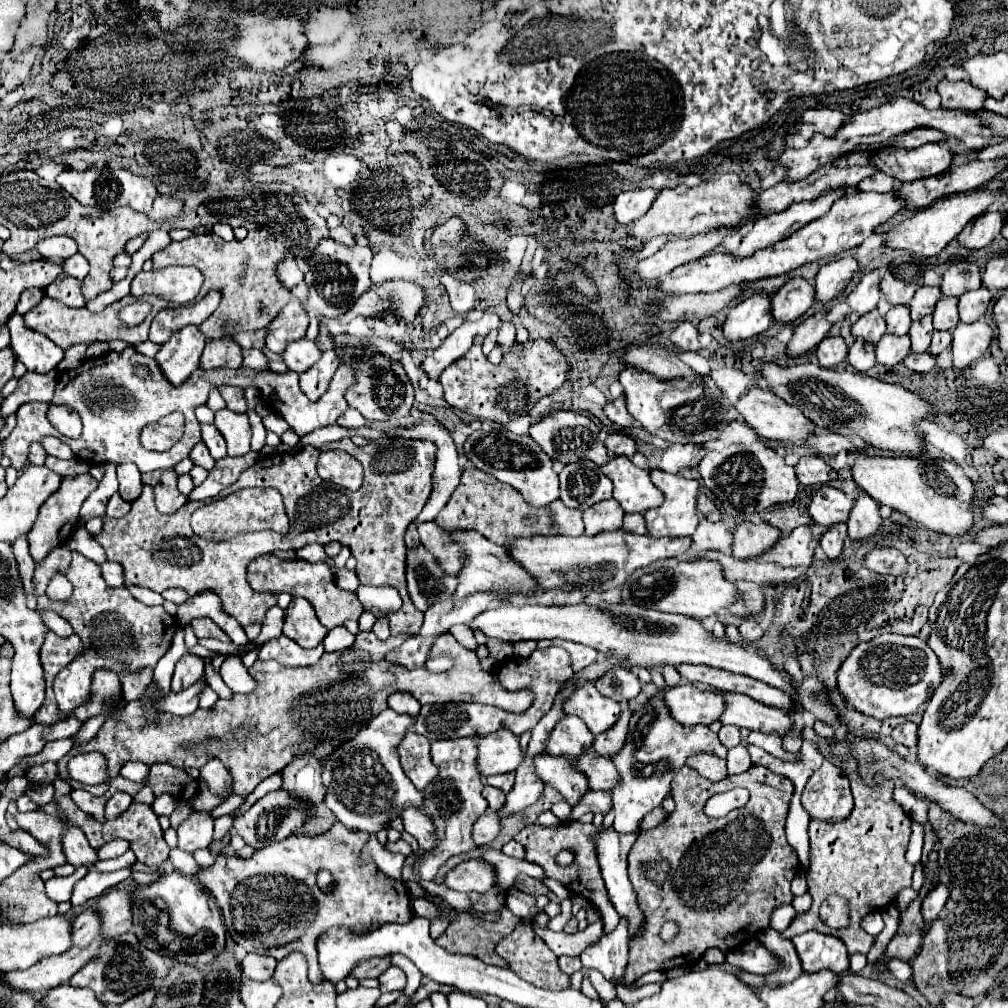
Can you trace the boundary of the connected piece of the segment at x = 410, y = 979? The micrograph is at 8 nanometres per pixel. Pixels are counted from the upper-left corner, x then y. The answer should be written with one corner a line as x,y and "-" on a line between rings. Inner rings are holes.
389,954
387,958
391,960
391,964
397,964
397,966
403,968
403,972
407,974
407,986
405,986
403,994
411,998
411,996
415,994
415,990
421,986
421,976
423,976
423,974
413,966
413,962
411,962
409,958
405,958
405,956
401,956
401,954

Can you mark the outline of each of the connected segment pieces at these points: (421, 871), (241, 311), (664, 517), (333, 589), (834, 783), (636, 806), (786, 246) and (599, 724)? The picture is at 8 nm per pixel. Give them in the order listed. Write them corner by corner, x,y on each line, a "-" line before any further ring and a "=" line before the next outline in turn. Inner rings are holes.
473,738
439,740
439,742
431,744
431,760
439,768
439,774
423,790
423,796
425,796
423,812
431,818
431,822
435,826
437,844
433,850
415,854
417,858
413,864
413,872
419,874
421,880
433,880
439,866
447,858
475,848
473,840
471,840
471,826
487,810
487,800
483,800
483,796
481,796
483,780
481,780
479,772
475,770
475,758
477,758
477,746
475,746
=
251,230
245,240
231,242
221,240
217,234
201,234
181,242
171,242
165,250
153,254
153,268
165,268
173,264
197,266
205,276
205,282
195,300
201,300
207,290
219,290
223,294
217,314
211,314
211,318
203,322
201,330
207,338
217,338
225,332
223,324
229,322
231,332
257,330
267,326
275,318
275,314
291,300
291,294
275,278
275,264
281,260
281,256
283,252
277,246
275,238
261,230
=
653,468
651,472
653,484
665,494
665,502
653,510
645,512
645,522
647,530
655,538
663,536
693,536
697,528
697,494
699,494
699,482
695,478
685,478
681,474
669,474
663,470
=
263,554
255,558
247,566
247,580
255,592
287,592
291,596
303,596
311,602
311,606
317,612
317,618
325,628
335,628
347,620
359,620
363,614
363,606
355,592
339,590
333,570
327,562
307,562
307,560
281,560
275,554
-
299,566
299,568
297,568
=
829,760
809,778
803,790
803,808
813,820
839,822
853,810
849,778
=
661,694
653,696
643,708
645,710
637,710
631,716
629,734
627,742
623,744
623,750
611,756
611,762
615,762
615,768
621,776
619,786
611,790
615,808
615,822
612,826
623,834
639,832
643,818
653,808
661,806
663,798
671,792
671,778
681,766
685,766
687,756
697,752
713,752
721,758
727,756
727,748
707,726
679,726
679,722
675,722
669,710
663,706
=
855,192
839,198
829,214
809,222
803,226
803,230
797,230
791,238
783,238
783,242
777,242
775,246
769,246
767,250
759,250
759,254
753,254
751,258
735,258
731,254
723,252
711,252
709,256
699,258
697,262
683,264
675,268
673,272
665,274
661,278
659,288
673,294
689,294
689,292
715,292
723,290
723,286
731,286
731,282
751,282
757,278
767,276
779,276
787,274
793,268
799,268
803,264
837,256
843,250
859,246
867,236
875,232
877,226
887,222
895,212
905,208
903,200
889,194
877,194
877,192
=
589,682
573,686
571,696
563,702
563,710
567,714
579,716
593,734
601,734
609,730
617,722
621,712
619,702
605,698

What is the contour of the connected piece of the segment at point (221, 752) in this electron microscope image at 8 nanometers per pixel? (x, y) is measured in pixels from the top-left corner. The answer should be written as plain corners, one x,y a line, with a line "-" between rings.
359,632
355,644
345,650
345,652
331,652
331,654
323,654
321,660
313,666
305,666
305,668
285,668
275,660
263,662
257,660
251,668
249,674
257,680
257,690
251,694
233,694
231,700
217,700
217,704
209,710
197,710
193,716
173,716
173,714
161,714
157,726
147,726
143,712
139,708
139,702
129,702
123,710
119,710
117,714
109,714
105,724
99,728
99,732
95,734
95,738
87,744
73,746
69,754
65,758
61,758
57,762
58,776
63,780
68,780
67,760
73,758
75,754
88,752
101,752
107,758
107,770
109,776
117,776
121,766
125,762
143,762
143,764
171,764
177,768
201,768
207,760
211,758
219,758
225,768
231,772
233,780
235,780
235,790
241,796
247,796
255,790
255,786
265,780
267,776
281,772
297,754
305,754
311,752
315,756
327,756
335,750
335,746
339,746
343,740
353,738
357,730
361,730
361,726
367,724
369,718
377,716
379,712
383,712
387,708
387,698
389,694
397,692
397,690
411,690
411,694
421,702
421,704
435,704
435,702
481,702
481,704
491,704
497,708
503,708
507,712
523,712
531,706
533,702
533,694
529,690
521,690
521,692
507,692
501,688
501,684
497,682
495,674
487,674
485,670
481,670
479,666
479,658
475,656
475,652
463,648
451,634
443,634
435,640
435,644
429,650
429,658
433,658
435,654
445,654
449,652
455,668
447,670
447,672
431,672
427,670
427,666
415,668
415,670
407,670
405,666
387,662
385,654
395,650
397,646
401,646
407,638
411,638
409,634
399,634
399,636
391,636
387,642
381,642
373,632

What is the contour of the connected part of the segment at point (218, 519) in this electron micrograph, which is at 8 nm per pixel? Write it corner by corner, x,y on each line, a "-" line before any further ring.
245,488
245,490
233,492
225,498
203,504
201,508
195,510
195,516
193,516
193,530
201,536
231,538
239,532
253,532
253,530
267,530
267,528
279,533
286,533
289,530
283,498
277,490
269,490
269,488

